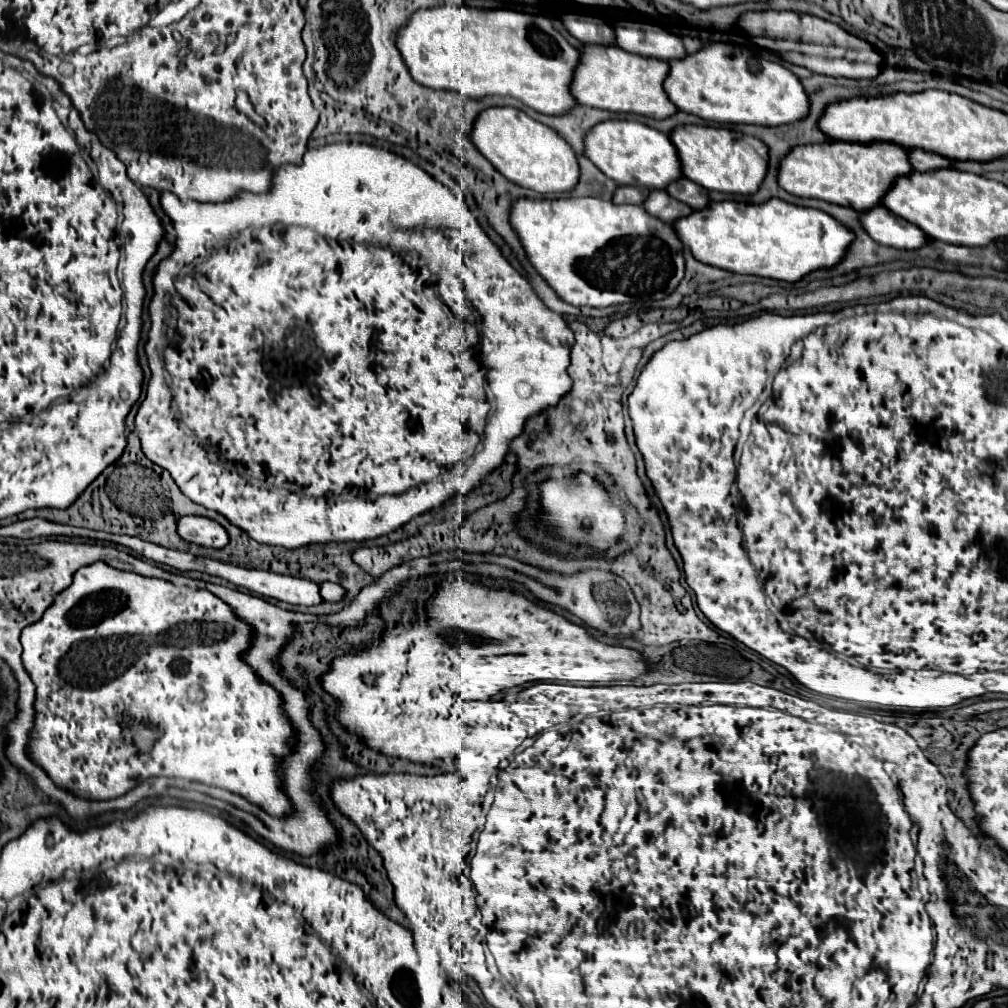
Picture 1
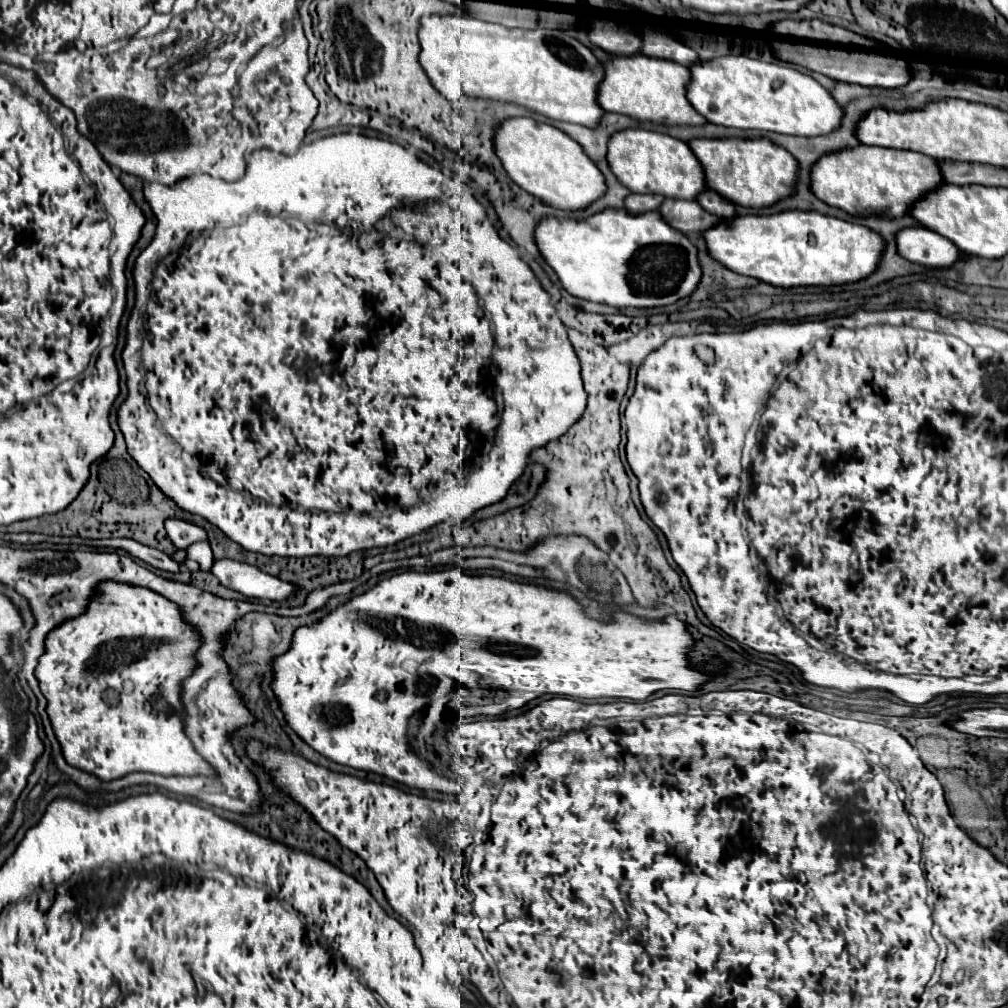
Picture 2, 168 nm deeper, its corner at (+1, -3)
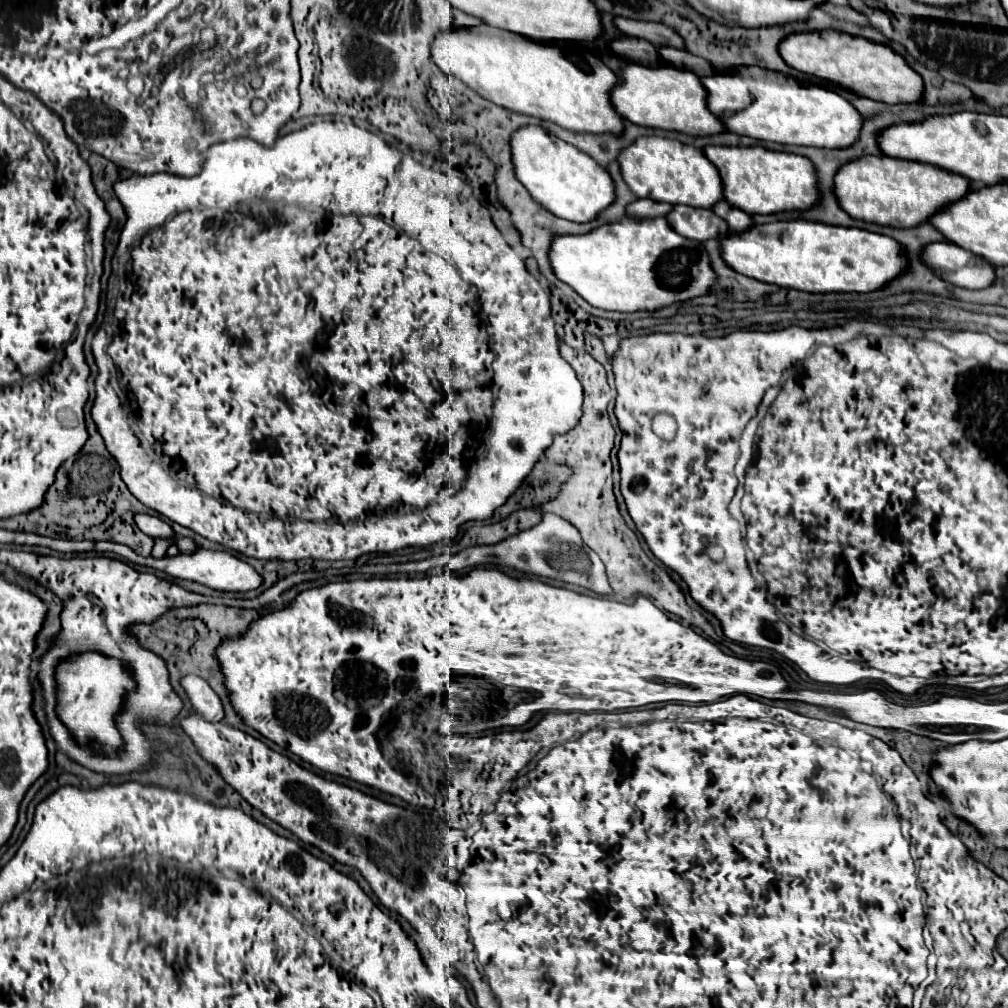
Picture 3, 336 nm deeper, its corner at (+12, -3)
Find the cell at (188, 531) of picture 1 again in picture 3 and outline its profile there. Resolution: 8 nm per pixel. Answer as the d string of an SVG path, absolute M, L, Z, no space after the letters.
M134 514L134 522L136 522L136 526L144 534L148 534L152 538L170 538L170 536L174 536L170 524L166 524L164 520L160 520L156 516L150 516L150 514Z

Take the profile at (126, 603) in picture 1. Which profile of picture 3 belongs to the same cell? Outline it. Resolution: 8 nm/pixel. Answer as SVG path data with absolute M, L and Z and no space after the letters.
M86 652L60 664L56 672L56 682L58 682L58 714L62 722L70 728L74 738L80 744L98 740L102 744L108 744L110 750L116 750L122 744L122 738L114 724L114 714L122 708L124 694L128 694L134 688L134 680L130 678L126 666L120 660L106 658L98 652Z

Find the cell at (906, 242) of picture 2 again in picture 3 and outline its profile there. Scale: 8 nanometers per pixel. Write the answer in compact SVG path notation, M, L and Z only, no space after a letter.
M950 242L928 244L922 252L922 260L946 282L968 290L982 290L996 278L996 268L990 262L968 254L968 250L960 250L960 246L950 246Z

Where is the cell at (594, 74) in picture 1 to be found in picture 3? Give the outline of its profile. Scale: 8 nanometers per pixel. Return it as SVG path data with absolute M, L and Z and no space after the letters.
M636 62L628 64L628 68L620 74L620 84L612 90L612 106L618 114L622 114L622 118L648 128L674 130L690 136L712 136L726 132L722 122L708 110L706 90L700 76L672 64L662 64L656 68Z

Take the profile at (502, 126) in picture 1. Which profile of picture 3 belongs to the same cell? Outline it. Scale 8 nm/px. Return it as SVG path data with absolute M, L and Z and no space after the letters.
M524 126L514 132L512 160L518 180L526 186L532 198L564 220L592 222L600 210L606 210L616 200L616 188L608 170L598 166L576 146L554 138L540 126Z

